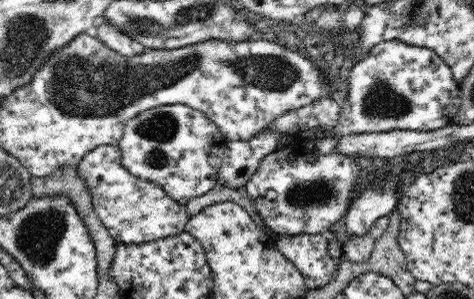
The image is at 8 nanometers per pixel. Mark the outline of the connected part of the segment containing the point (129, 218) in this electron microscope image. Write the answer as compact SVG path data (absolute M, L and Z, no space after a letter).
M99 145L89 151L77 165L77 174L85 178L91 190L91 202L108 233L118 243L143 244L179 236L185 232L190 216L185 205L171 199L163 188L152 181L143 181L121 166L121 152L115 145Z

